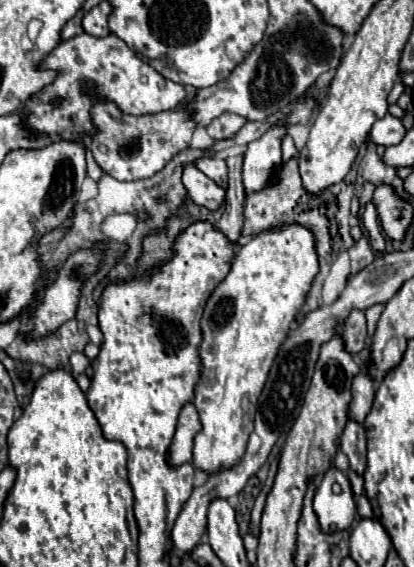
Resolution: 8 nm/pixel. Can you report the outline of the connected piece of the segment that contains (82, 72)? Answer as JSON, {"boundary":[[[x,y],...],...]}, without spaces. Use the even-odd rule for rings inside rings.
{"boundary":[[[77,35],[73,39],[63,41],[51,55],[43,61],[45,69],[59,71],[55,83],[41,89],[37,95],[39,101],[33,97],[23,105],[29,113],[27,125],[33,131],[41,133],[55,133],[63,139],[71,139],[77,135],[93,135],[93,123],[89,119],[89,109],[93,101],[83,93],[83,83],[95,87],[95,95],[101,95],[109,101],[115,101],[123,113],[129,115],[145,115],[145,113],[159,113],[165,109],[177,107],[183,99],[187,89],[171,79],[165,79],[157,73],[149,63],[145,63],[133,49],[127,47],[117,35],[109,37],[93,37],[93,35]],[[63,97],[59,105],[53,105],[53,99]]]}

